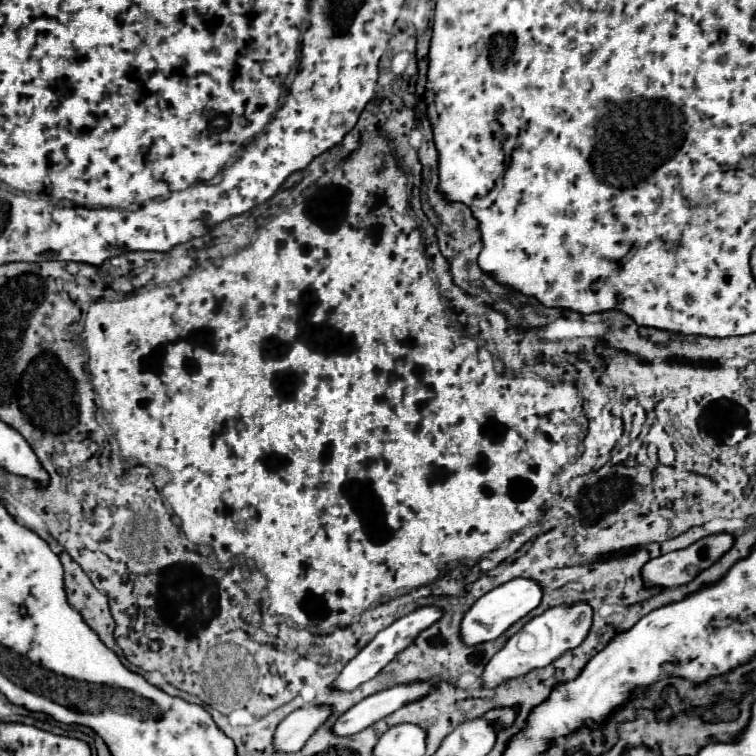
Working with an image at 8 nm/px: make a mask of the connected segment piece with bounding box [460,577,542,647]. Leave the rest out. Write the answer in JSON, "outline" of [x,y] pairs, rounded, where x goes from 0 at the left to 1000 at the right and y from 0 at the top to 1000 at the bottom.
{"outline":[[[677,766],[651,782],[646,782],[638,792],[632,792],[622,808],[614,813],[608,824],[608,845],[616,851],[616,856],[635,853],[640,848],[653,848],[661,843],[675,827],[680,827],[685,819],[690,819],[696,811],[701,811],[706,803],[712,803],[717,792],[717,782],[709,769],[704,766]]]}

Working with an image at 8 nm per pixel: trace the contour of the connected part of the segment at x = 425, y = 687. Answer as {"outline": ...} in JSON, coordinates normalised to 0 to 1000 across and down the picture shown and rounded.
{"outline":[[[558,901],[558,903],[526,906],[526,909],[519,909],[519,911],[495,917],[495,919],[484,922],[481,930],[471,930],[466,938],[452,943],[439,956],[439,967],[444,972],[468,972],[468,970],[484,964],[487,959],[503,954],[505,948],[521,943],[532,933],[566,919],[569,914],[574,914],[574,909]]]}

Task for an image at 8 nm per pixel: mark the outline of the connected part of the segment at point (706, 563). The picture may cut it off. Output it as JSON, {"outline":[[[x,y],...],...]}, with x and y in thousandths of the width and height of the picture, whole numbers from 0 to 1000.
{"outline":[[[950,705],[950,708],[937,708],[921,718],[915,718],[907,726],[899,729],[889,729],[881,734],[873,734],[868,739],[860,739],[852,750],[849,750],[849,771],[854,771],[854,776],[873,776],[873,779],[886,779],[886,776],[897,776],[905,771],[913,771],[926,755],[937,753],[942,745],[947,745],[971,718],[971,710],[963,705]]]}

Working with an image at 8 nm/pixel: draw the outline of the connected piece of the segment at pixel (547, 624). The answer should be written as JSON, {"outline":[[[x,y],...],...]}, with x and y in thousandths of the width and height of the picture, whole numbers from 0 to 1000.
{"outline":[[[762,798],[757,803],[741,800],[741,803],[730,803],[722,811],[706,816],[704,821],[698,821],[680,843],[675,843],[675,848],[667,853],[667,858],[661,858],[640,882],[635,901],[640,909],[659,909],[659,903],[667,903],[669,898],[677,896],[688,896],[696,893],[704,885],[712,882],[722,882],[728,880],[733,872],[738,872],[746,861],[765,856],[783,827],[783,803],[778,798]]]}

